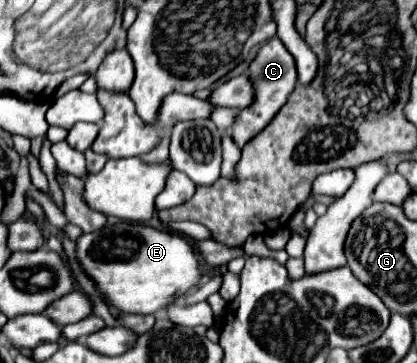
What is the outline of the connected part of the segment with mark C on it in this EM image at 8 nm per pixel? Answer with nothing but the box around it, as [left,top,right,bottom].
[232,37,296,149]

